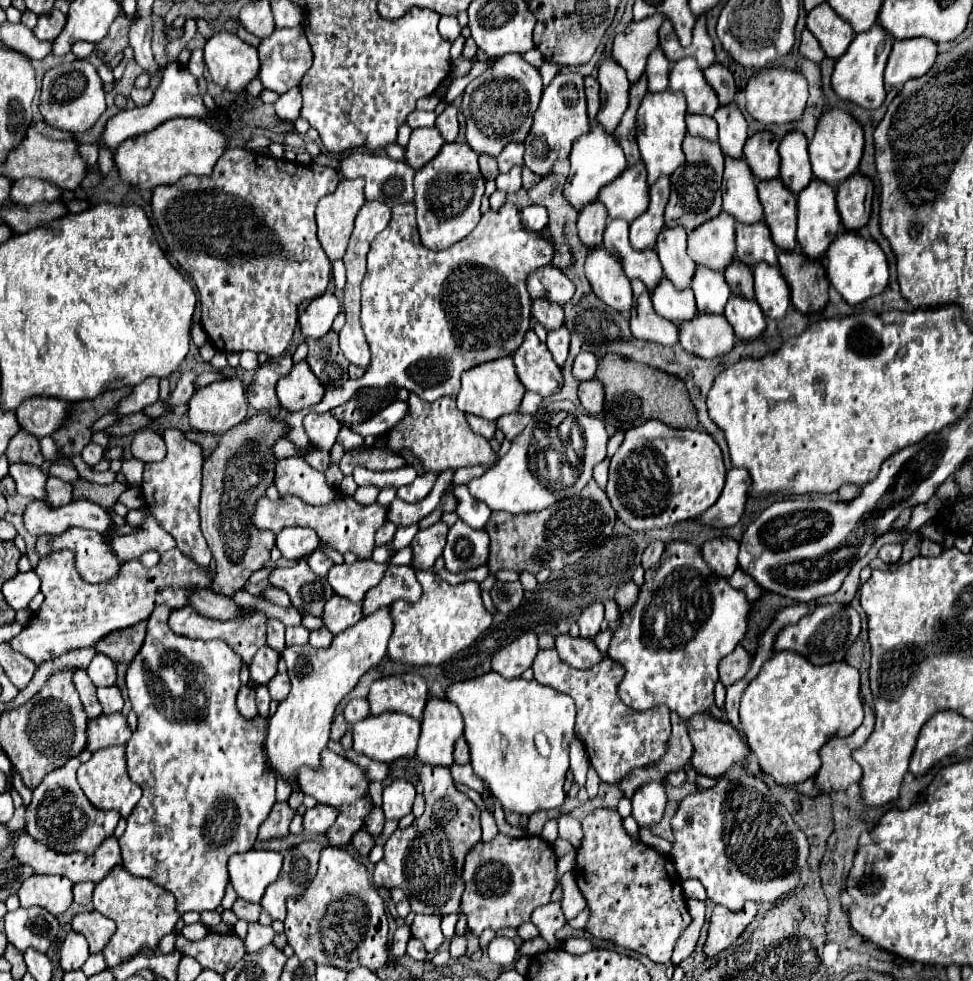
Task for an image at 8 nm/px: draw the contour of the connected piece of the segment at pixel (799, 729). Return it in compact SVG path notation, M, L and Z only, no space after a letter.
M792 651L774 653L760 669L760 673L748 683L742 703L740 721L744 727L744 737L752 753L756 753L760 767L778 785L798 785L814 777L820 769L820 747L832 737L852 735L864 719L864 707L860 699L860 675L846 661L812 665L808 659Z

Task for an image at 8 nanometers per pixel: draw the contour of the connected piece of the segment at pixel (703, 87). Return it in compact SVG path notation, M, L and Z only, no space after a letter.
M684 57L672 65L670 89L684 91L688 101L688 113L704 113L712 117L718 109L718 95L706 81L694 57Z

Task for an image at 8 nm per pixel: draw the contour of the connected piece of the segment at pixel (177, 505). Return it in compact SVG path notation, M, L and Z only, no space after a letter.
M166 429L162 435L168 447L166 457L158 463L146 463L144 467L144 481L156 481L154 497L150 499L152 509L156 509L156 519L160 521L160 525L164 525L164 529L168 529L168 533L172 533L172 537L176 539L178 549L184 555L192 557L198 565L208 567L212 553L200 531L200 511L198 511L200 491L202 491L202 465L204 465L202 449L196 443L188 441L184 433L178 429Z

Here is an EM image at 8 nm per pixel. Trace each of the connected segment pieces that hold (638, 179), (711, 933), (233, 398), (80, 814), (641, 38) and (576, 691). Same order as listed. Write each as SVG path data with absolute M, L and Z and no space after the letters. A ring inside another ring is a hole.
M636 161L634 165L626 165L620 177L600 189L598 201L606 205L610 219L620 217L630 223L648 209L648 189L644 163Z
M746 901L746 905L740 911L730 911L724 905L716 905L710 917L710 929L708 929L708 939L704 945L704 951L708 957L718 955L730 943L752 923L756 915L756 903Z
M222 379L196 389L188 405L192 429L214 435L242 423L248 409L246 393L238 379Z
M84 749L80 755L68 759L68 763L60 769L54 769L36 789L32 803L26 809L26 831L30 837L36 841L44 841L48 847L56 849L58 853L72 853L72 851L82 851L82 853L94 853L98 845L114 835L114 829L120 821L118 813L112 811L100 811L96 809L80 789L76 781L76 769L88 761L92 753Z
M656 13L644 21L632 21L622 33L614 37L612 57L626 69L630 83L634 83L646 67L648 55L658 47L658 29L664 15Z
M554 649L538 651L534 659L534 679L542 685L570 695L576 701L576 733L584 739L592 767L598 771L600 779L606 783L620 783L630 769L658 761L670 739L670 709L666 705L652 707L648 711L636 713L624 705L618 697L620 677L624 677L624 667L612 659L602 659L592 669L574 669L564 663ZM646 715L646 719L640 719ZM650 715L650 717L648 717ZM636 717L636 719L634 719Z

